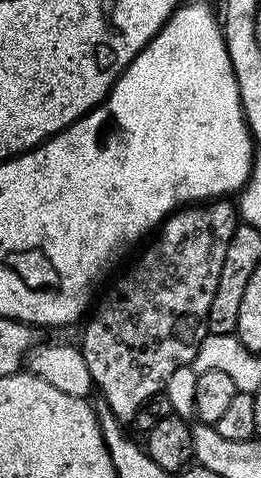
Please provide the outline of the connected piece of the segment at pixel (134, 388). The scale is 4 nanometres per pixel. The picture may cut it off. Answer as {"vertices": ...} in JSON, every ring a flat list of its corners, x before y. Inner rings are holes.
{"vertices":[[229,198,198,202,177,209,159,225,155,235,144,245,145,253,114,282,113,289,102,298,101,305,98,308,96,305,84,321,85,333,79,339,81,353,87,362,87,370,91,370,100,399,107,402,118,420,136,421,145,401,164,389,171,374,192,365,203,338,209,335,207,310,211,310,211,298,215,298,219,273,223,271,223,258,238,223,238,209]]}

